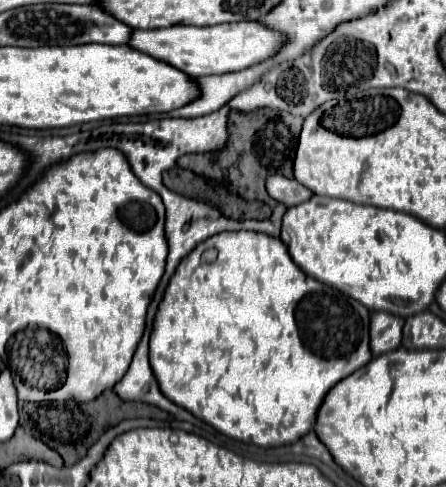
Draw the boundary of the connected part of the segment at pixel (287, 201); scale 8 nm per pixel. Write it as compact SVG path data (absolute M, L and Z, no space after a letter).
M272 175L266 179L266 189L272 199L284 203L286 207L294 207L312 197L312 191L300 185L296 179L288 179L282 175Z

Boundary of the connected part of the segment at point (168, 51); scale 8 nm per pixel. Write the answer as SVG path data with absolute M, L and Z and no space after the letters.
M242 21L238 25L222 23L222 25L212 25L206 29L198 29L190 25L172 25L166 29L152 29L152 31L138 29L134 31L134 37L130 37L130 47L142 53L148 53L154 59L166 61L168 65L192 77L244 71L256 63L262 63L274 57L276 53L282 51L286 43L288 43L288 37L284 33L270 29L266 25L260 25L258 21Z

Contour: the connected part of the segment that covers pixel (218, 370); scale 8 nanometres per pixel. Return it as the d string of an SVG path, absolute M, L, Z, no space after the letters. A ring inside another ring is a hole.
M230 231L230 233L218 233L214 237L208 237L182 265L178 265L174 277L170 279L170 285L164 293L164 299L158 307L154 331L150 337L150 365L158 379L160 391L174 401L176 405L182 405L198 419L210 423L216 431L220 431L226 437L254 443L258 447L280 447L288 443L296 443L302 435L314 429L316 423L316 411L322 405L322 399L328 395L328 391L348 375L352 375L356 369L364 367L372 359L370 351L370 311L354 301L352 297L340 293L338 289L332 289L318 279L306 275L298 265L292 261L286 245L282 245L280 239L270 237L266 233L256 231ZM214 249L214 257L208 259L204 253Z

